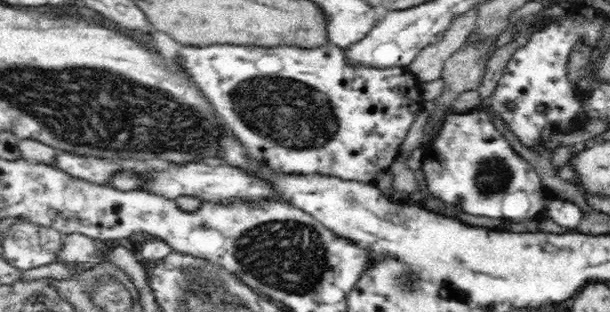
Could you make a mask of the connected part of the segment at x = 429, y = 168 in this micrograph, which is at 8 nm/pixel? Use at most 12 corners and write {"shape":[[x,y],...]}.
{"shape":[[484,110],[446,115],[420,168],[467,214],[586,214],[548,193]]}

